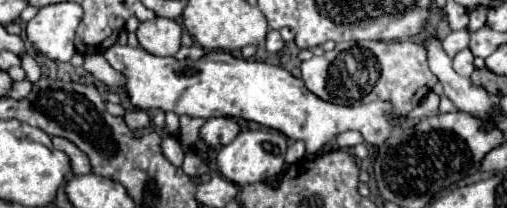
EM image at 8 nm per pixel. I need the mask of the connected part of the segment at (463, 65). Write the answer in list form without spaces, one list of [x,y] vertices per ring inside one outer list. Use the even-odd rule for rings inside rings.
[[[467,48],[461,50],[461,52],[453,58],[453,68],[455,68],[455,72],[461,74],[461,76],[471,76],[473,70],[475,70],[475,66],[473,66],[473,54],[471,54]]]

